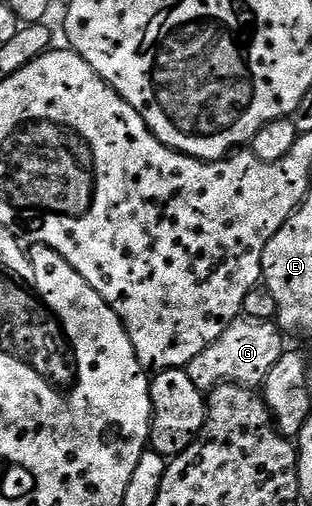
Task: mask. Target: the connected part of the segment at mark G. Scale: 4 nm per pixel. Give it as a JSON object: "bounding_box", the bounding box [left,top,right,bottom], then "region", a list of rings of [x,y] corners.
{"bounding_box":[185,317,287,393],"region":[[[240,317],[228,325],[215,343],[186,365],[185,370],[191,377],[192,383],[204,393],[223,384],[259,387],[264,384],[275,363],[287,351],[284,340],[286,341],[285,335],[276,322]]]}

